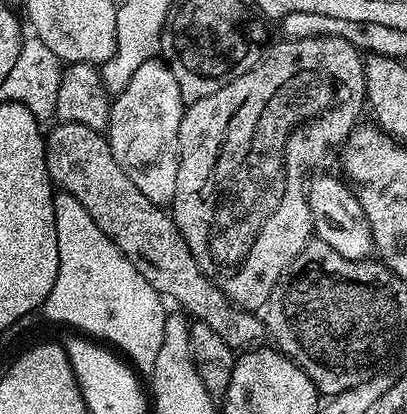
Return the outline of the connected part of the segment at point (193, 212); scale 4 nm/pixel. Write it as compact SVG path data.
M302 37L279 42L276 44L273 42L265 50L260 62L254 65L254 69L242 73L242 77L234 77L234 81L230 81L230 85L222 85L218 93L210 93L210 97L202 97L185 106L180 126L178 189L174 189L174 197L170 204L172 220L178 225L186 245L190 245L190 253L194 253L194 261L198 261L198 269L202 269L202 273L206 273L206 277L210 277L212 283L218 285L222 293L226 293L231 303L243 307L246 311L255 312L259 312L268 302L270 293L285 267L294 257L298 257L298 253L302 253L302 249L314 235L304 167L300 164L299 157L291 155L288 151L328 151L331 147L339 148L350 132L361 122L360 110L365 110L366 107L364 59L362 52L354 45L350 45L350 41L342 37Z

